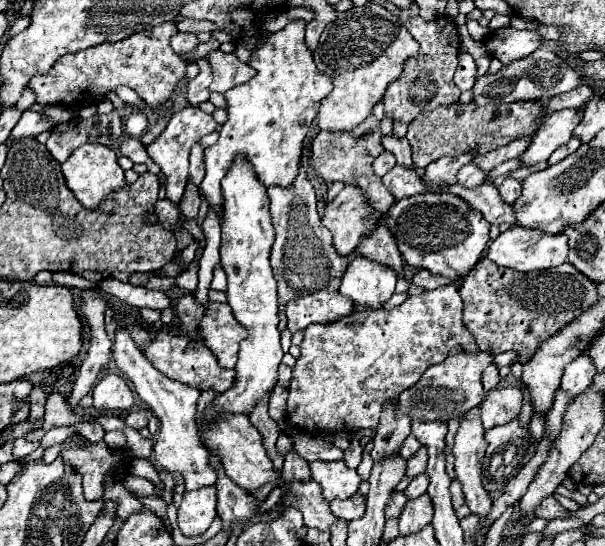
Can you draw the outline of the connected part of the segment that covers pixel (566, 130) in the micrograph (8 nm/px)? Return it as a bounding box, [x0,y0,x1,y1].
[520,108,582,166]

